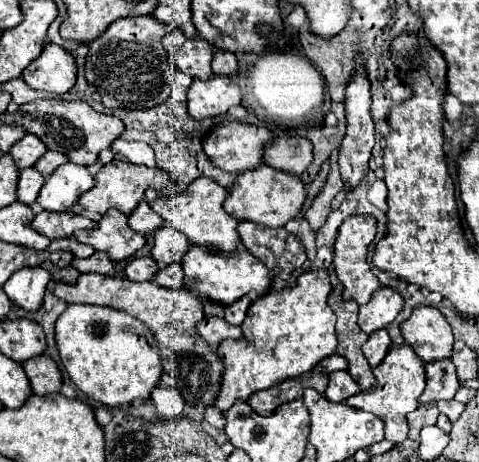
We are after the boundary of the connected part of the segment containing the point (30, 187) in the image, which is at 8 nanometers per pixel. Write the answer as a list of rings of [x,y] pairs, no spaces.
[[[24,168],[24,170],[20,170],[18,200],[30,206],[38,198],[38,192],[40,192],[42,186],[44,186],[44,176],[36,168]]]

